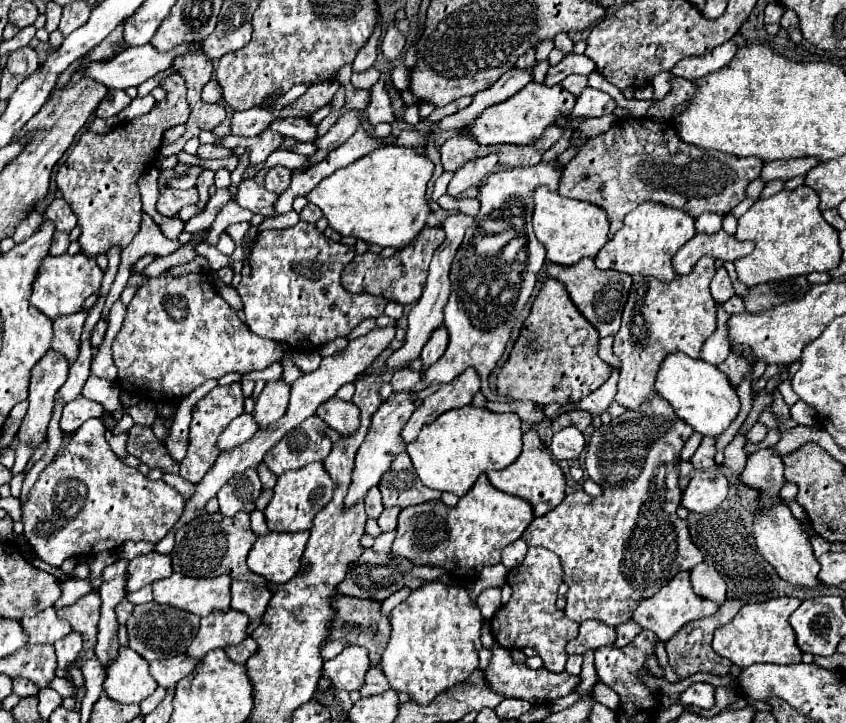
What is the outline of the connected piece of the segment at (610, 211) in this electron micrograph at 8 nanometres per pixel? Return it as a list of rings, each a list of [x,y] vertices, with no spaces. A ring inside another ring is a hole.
[[[624,118],[622,122],[620,120],[614,122],[614,126],[608,132],[590,138],[582,138],[580,132],[574,132],[570,144],[576,148],[576,156],[564,166],[566,170],[562,170],[558,194],[580,198],[604,208],[610,222],[608,240],[612,240],[614,234],[620,230],[624,216],[636,206],[640,206],[642,202],[658,202],[682,210],[692,218],[698,218],[704,212],[726,216],[736,204],[744,200],[746,186],[752,180],[756,180],[762,170],[762,160],[758,158],[752,156],[738,158],[738,156],[722,154],[716,150],[702,150],[698,146],[680,142],[672,122],[656,122],[650,118]]]

